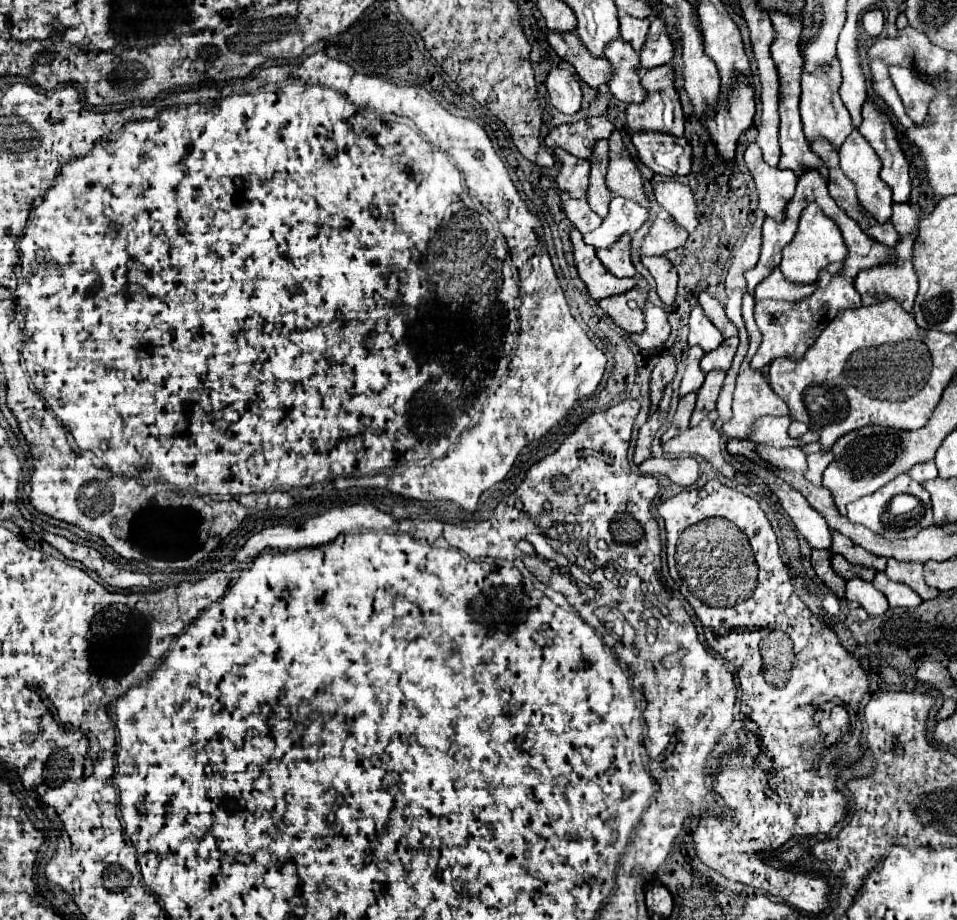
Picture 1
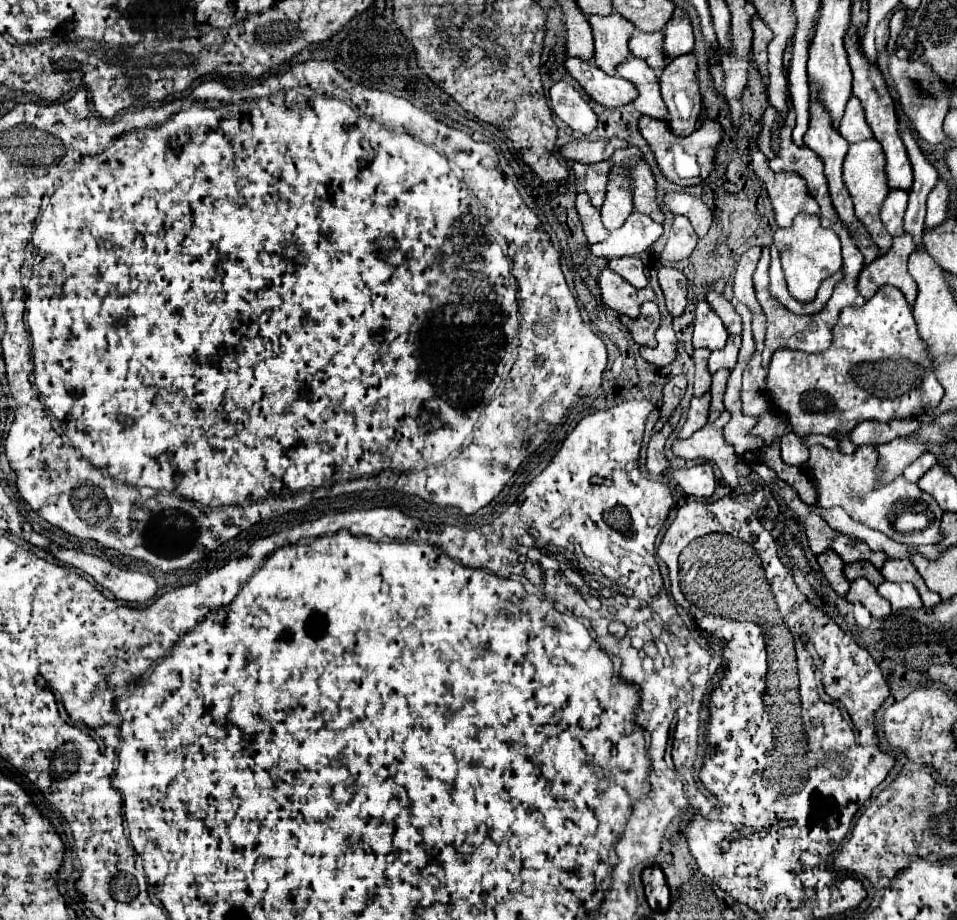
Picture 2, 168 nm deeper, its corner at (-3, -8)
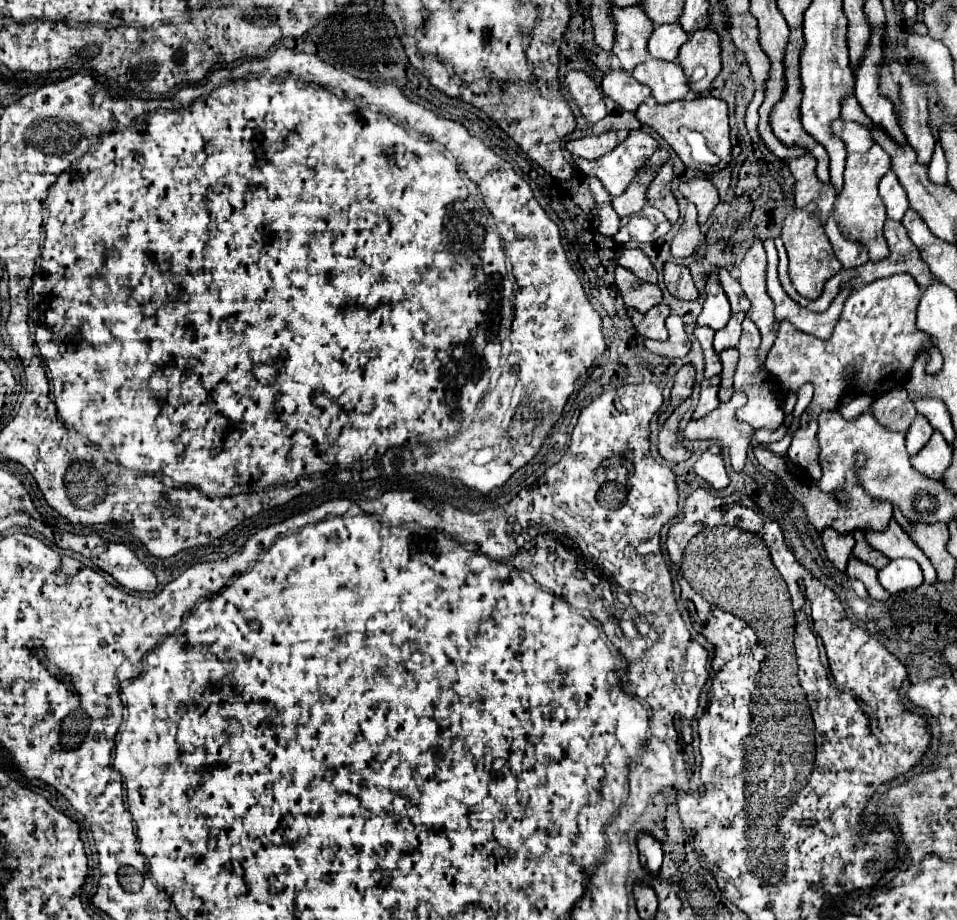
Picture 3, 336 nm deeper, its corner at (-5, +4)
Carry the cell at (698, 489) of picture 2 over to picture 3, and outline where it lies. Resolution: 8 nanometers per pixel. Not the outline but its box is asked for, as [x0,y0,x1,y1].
[694,447,728,489]

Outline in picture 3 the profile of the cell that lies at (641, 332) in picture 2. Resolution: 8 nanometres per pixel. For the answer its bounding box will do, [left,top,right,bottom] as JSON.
[628,303,670,341]

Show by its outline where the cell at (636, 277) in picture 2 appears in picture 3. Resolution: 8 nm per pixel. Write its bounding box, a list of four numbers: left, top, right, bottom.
[618,249,656,283]

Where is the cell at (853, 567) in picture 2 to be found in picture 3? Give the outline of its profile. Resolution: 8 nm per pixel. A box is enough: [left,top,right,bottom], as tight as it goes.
[852,531,890,571]

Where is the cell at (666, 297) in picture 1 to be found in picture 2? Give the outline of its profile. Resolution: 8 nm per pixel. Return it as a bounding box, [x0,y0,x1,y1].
[658,267,688,315]

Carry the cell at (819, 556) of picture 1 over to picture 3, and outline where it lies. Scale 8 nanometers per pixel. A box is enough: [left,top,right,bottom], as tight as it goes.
[822,529,854,571]

